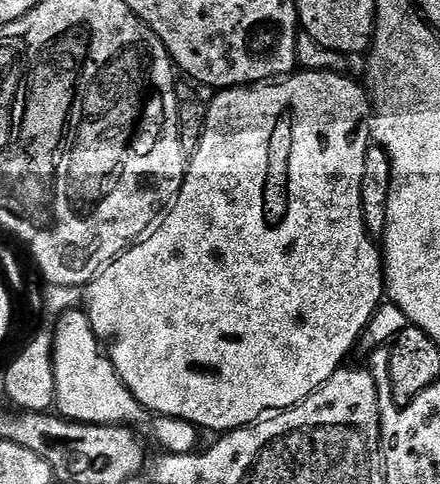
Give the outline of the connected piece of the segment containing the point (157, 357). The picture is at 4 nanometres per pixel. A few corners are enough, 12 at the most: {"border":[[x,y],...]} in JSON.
{"border":[[223,89],[83,311],[154,415],[294,409],[387,297],[373,107]]}

